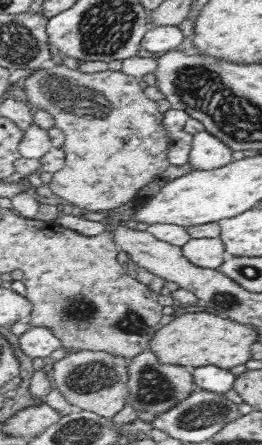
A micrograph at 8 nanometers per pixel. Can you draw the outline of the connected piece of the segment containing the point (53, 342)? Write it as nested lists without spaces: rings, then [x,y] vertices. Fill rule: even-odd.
[[[30,327],[18,337],[21,353],[29,359],[49,357],[55,349],[61,347],[61,342],[46,327]]]

